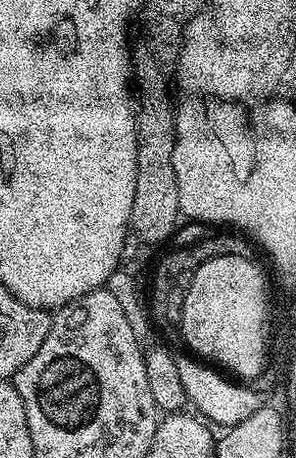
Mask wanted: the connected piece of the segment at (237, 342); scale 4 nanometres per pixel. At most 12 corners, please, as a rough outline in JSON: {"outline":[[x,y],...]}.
{"outline":[[223,255],[190,279],[178,332],[255,379],[262,281]]}

